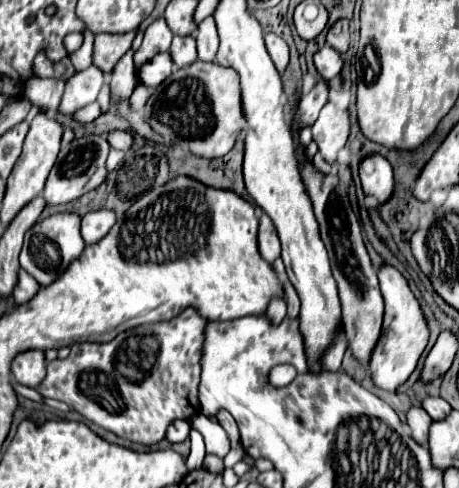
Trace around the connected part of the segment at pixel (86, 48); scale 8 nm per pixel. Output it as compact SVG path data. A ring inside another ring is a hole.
M85 29L83 35L85 35L85 45L81 47L81 51L77 51L77 55L71 55L71 57L69 57L77 71L87 69L87 67L91 65L91 55L93 55L93 33Z

